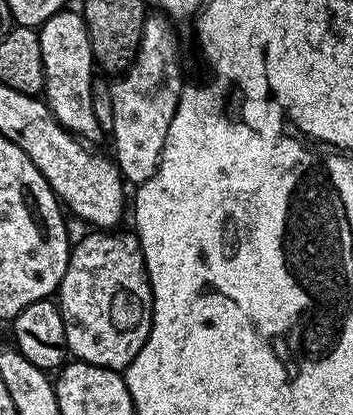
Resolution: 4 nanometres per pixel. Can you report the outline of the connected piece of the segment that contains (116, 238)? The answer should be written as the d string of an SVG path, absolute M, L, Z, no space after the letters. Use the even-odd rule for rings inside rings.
M91 230L88 236L81 237L79 241L76 239L57 289L57 303L65 322L68 353L75 360L84 360L86 364L116 370L126 370L133 358L137 358L141 346L145 346L149 338L153 318L153 294L139 237L134 231L123 231Z

